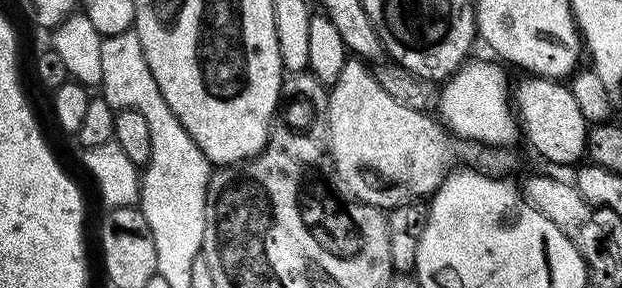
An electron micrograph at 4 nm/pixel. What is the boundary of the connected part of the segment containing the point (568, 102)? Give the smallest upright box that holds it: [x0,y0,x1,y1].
[513,76,589,165]

